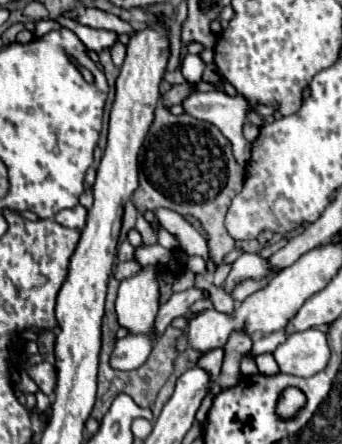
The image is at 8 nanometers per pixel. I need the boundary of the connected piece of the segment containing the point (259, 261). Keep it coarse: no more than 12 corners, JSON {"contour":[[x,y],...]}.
{"contour":[[243,254],[225,280],[231,292],[243,278],[263,278],[269,270],[259,254]]}

